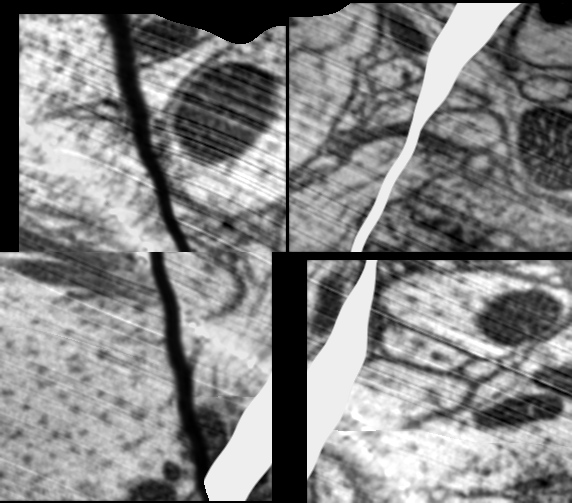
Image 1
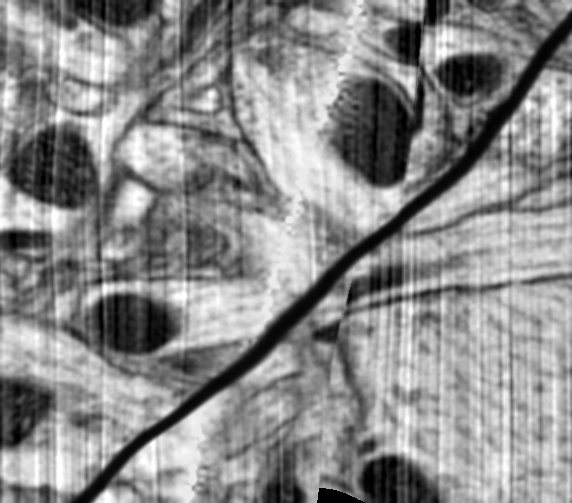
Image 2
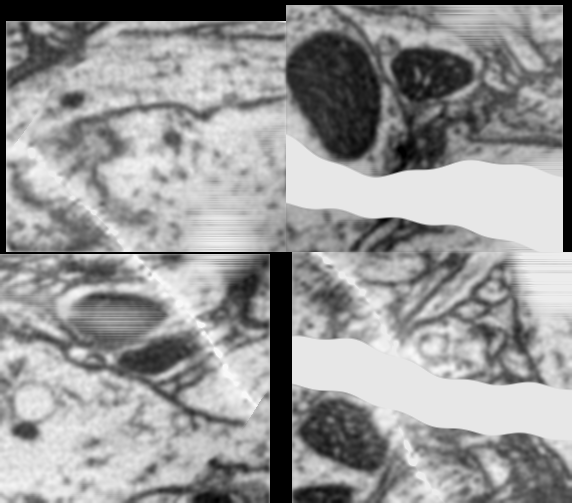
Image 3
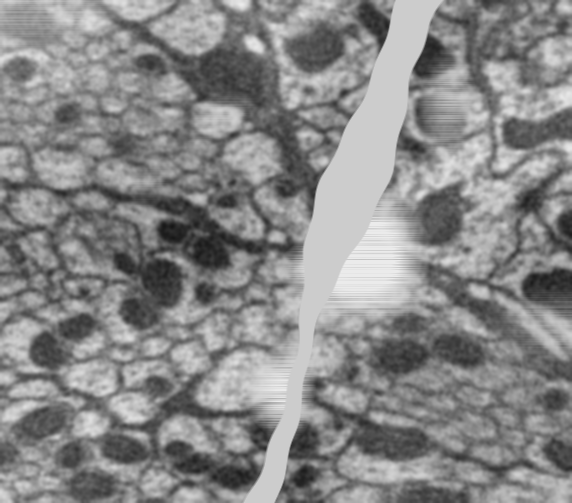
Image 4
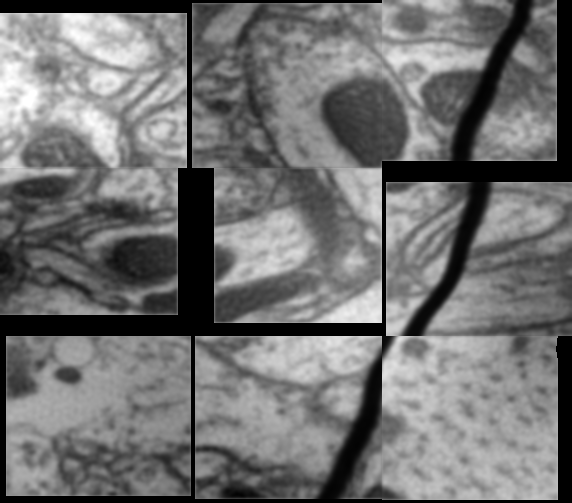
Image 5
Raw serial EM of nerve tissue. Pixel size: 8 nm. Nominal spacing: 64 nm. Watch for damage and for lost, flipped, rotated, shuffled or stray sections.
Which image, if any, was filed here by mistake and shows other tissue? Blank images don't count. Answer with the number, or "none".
4

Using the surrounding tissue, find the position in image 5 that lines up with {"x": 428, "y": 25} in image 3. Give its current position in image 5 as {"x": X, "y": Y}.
{"x": 457, "y": 47}

